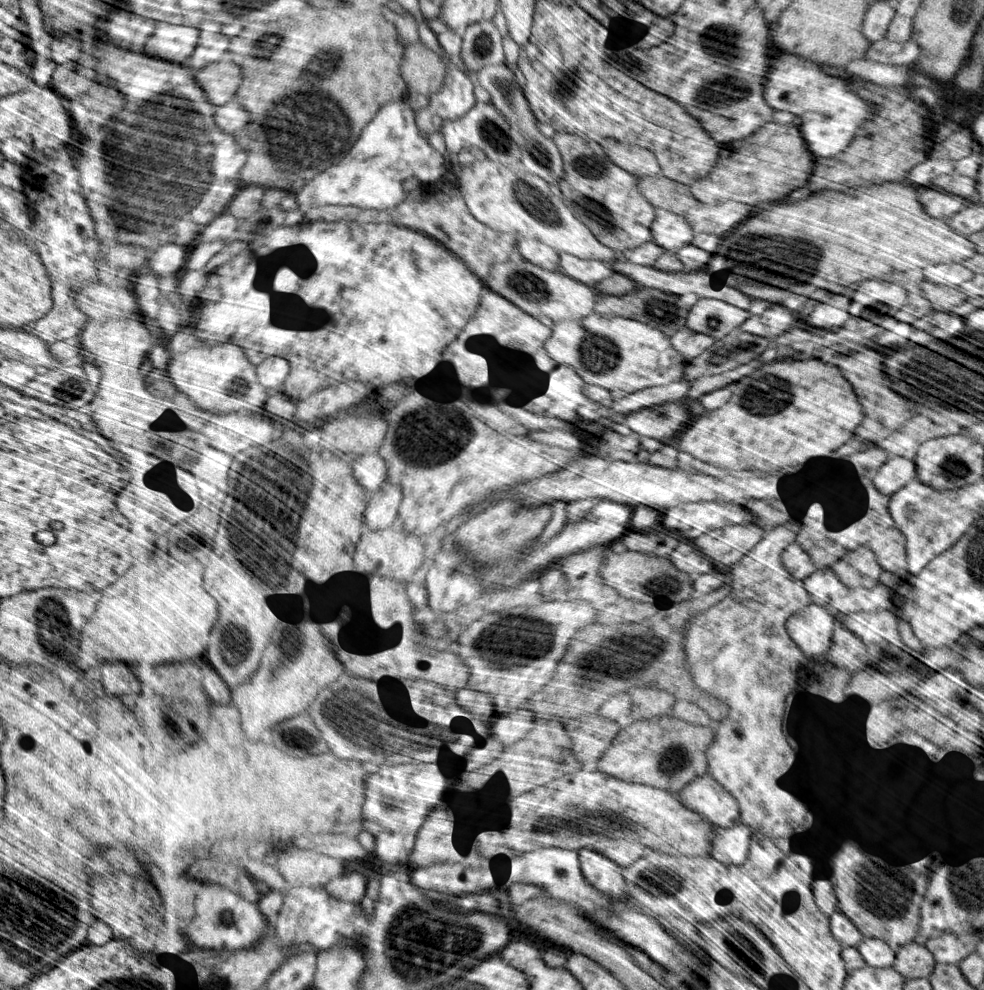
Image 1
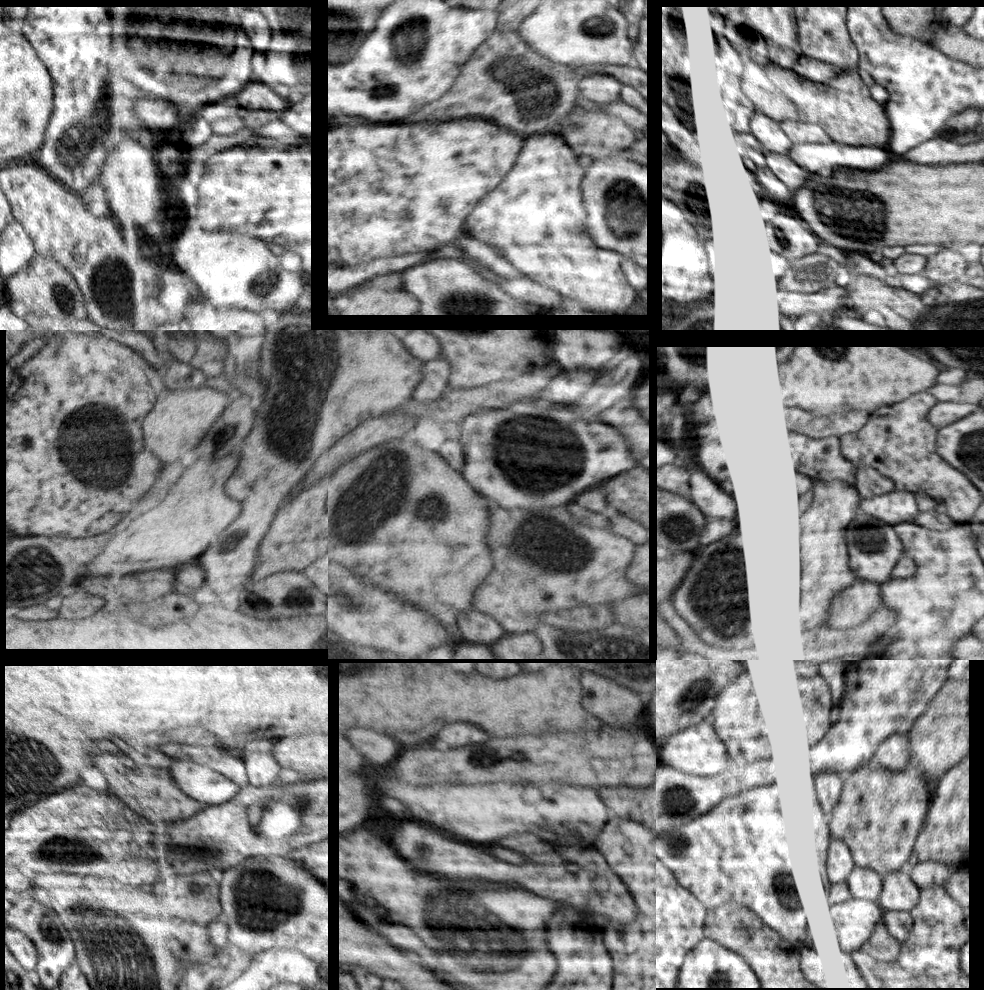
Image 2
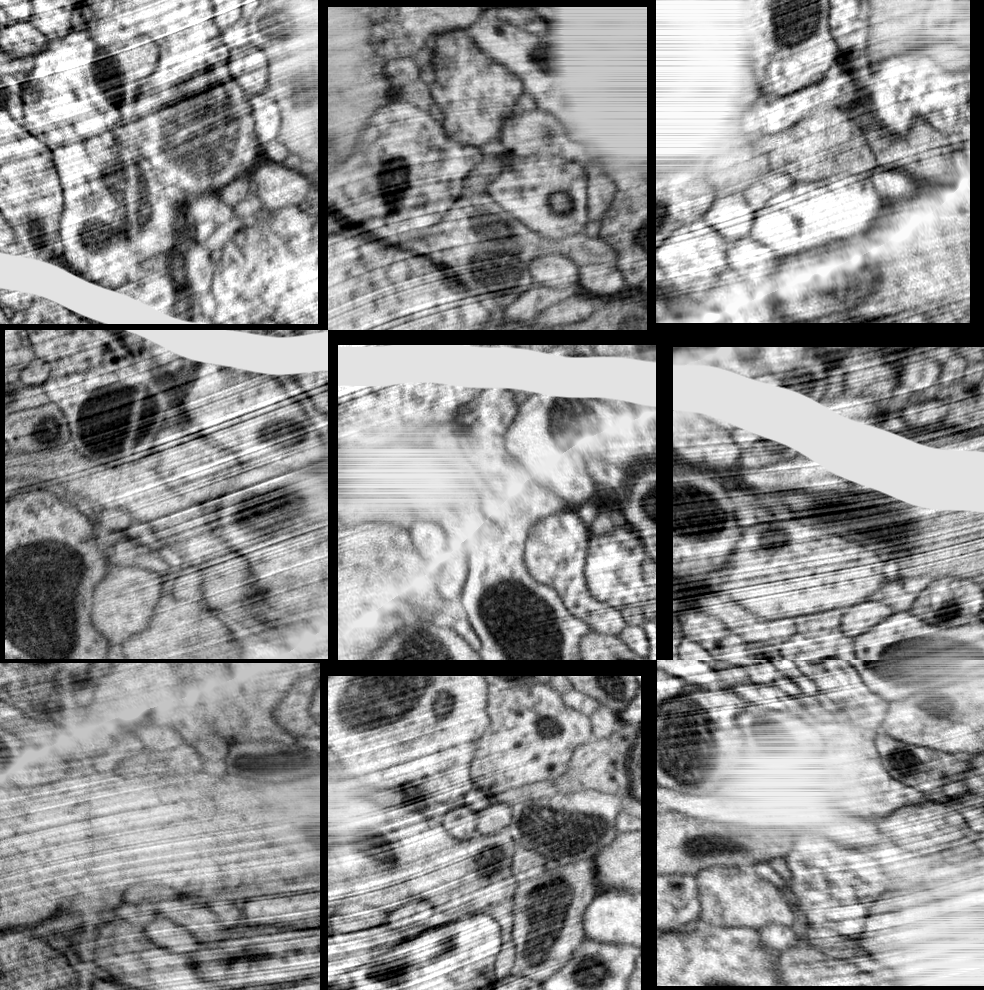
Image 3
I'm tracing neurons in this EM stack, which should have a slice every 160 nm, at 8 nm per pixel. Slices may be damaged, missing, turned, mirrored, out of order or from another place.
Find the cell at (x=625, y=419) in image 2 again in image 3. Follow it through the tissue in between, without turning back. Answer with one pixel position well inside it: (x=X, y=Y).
(x=557, y=553)

